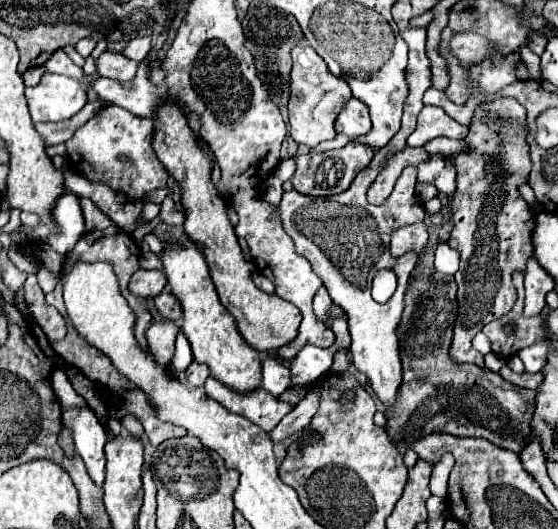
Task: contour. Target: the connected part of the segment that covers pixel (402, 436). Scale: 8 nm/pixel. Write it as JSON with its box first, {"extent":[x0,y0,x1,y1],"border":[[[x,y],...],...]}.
{"extent":[387,274,535,454],"border":[[[435,274],[425,300],[411,320],[399,328],[403,384],[393,408],[387,408],[387,432],[397,448],[405,452],[411,444],[431,432],[449,432],[453,436],[475,436],[491,440],[499,448],[519,454],[529,438],[531,412],[535,408],[535,390],[517,388],[503,382],[497,372],[481,370],[473,364],[455,364],[449,358],[451,332],[457,308],[457,284],[453,276]]]}

